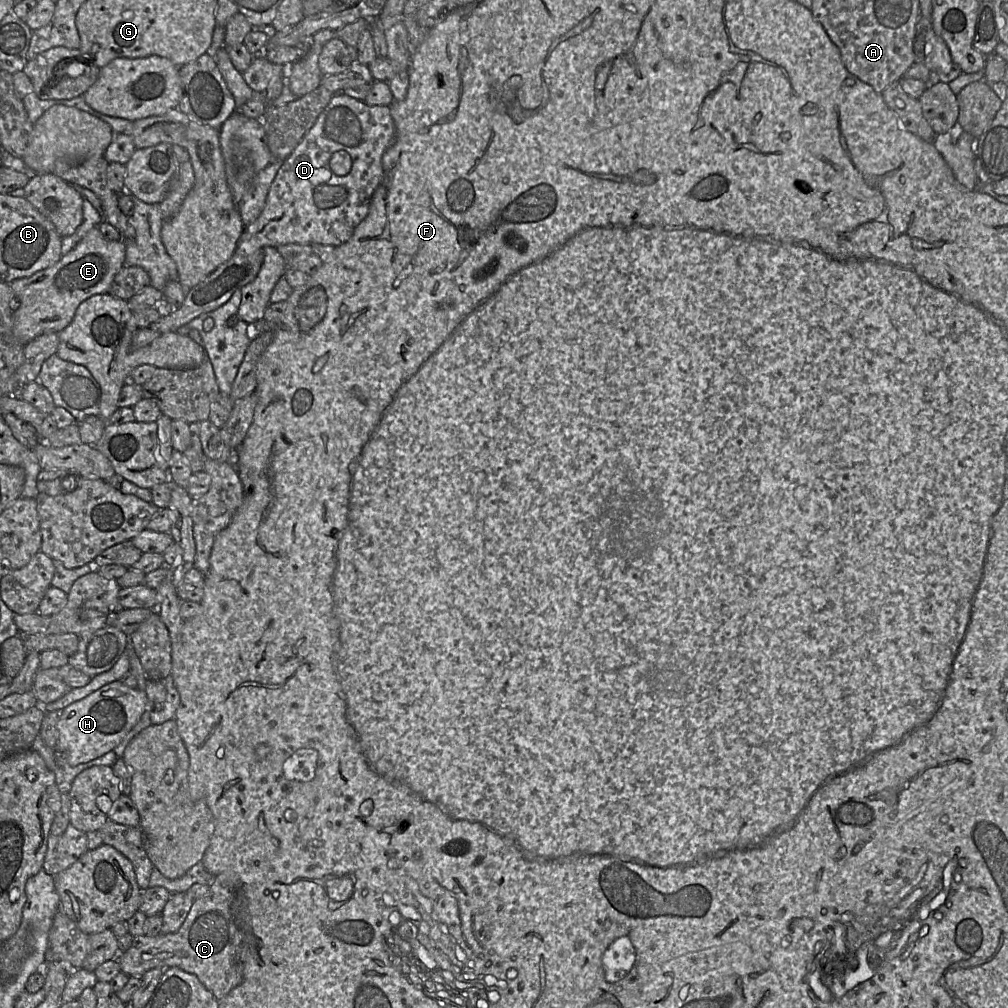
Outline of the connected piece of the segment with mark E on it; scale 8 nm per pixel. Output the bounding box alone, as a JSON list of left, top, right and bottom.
[9,226,125,344]

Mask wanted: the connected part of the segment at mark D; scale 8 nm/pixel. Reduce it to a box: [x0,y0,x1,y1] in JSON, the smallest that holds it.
[234,93,396,255]

